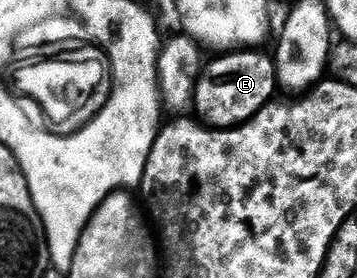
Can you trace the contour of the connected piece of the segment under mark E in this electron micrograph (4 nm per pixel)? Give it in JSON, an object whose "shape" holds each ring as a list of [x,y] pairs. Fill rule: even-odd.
{"shape":[[[235,50],[220,55],[223,57],[219,60],[219,69],[208,80],[198,81],[193,101],[200,112],[198,115],[210,127],[233,128],[246,124],[266,104],[272,103],[274,96],[271,95],[277,92],[277,64],[270,55],[259,51],[263,50]]]}

